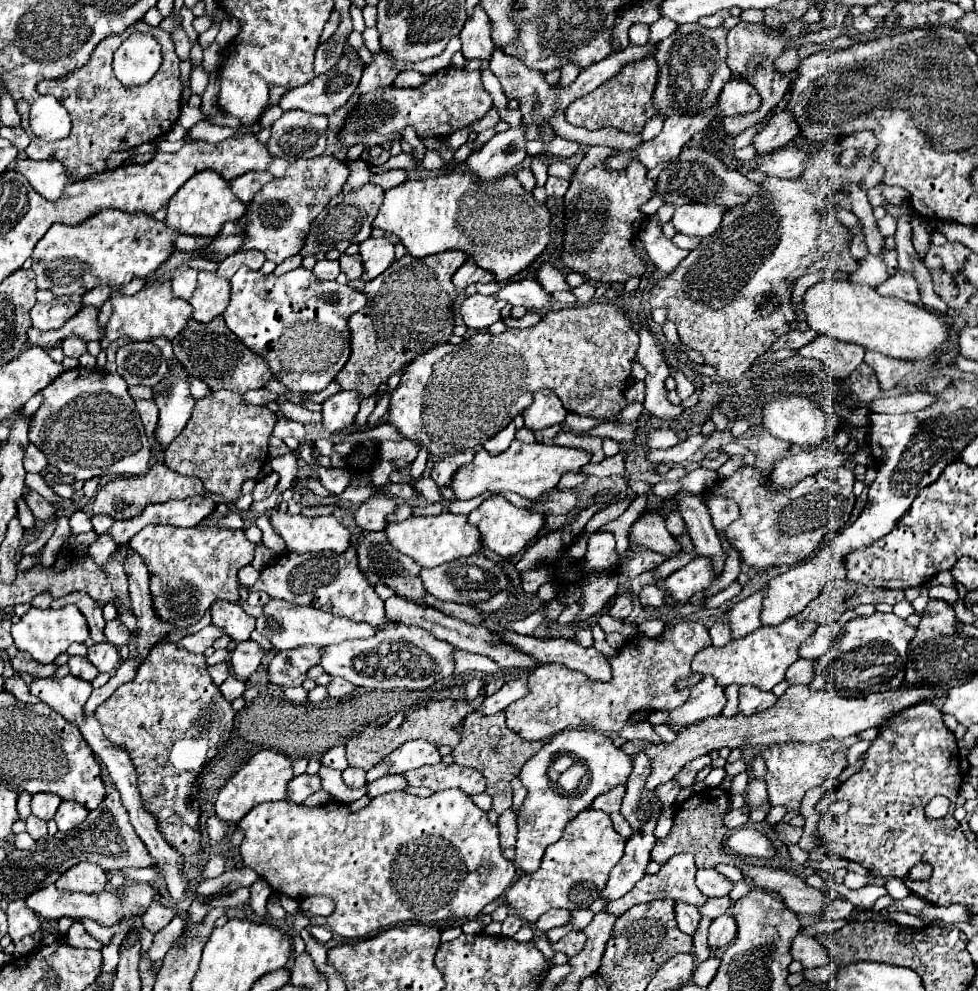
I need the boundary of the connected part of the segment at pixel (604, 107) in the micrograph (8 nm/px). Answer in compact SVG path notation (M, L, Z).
M654 57L644 59L642 63L634 63L634 67L626 67L626 71L618 75L618 79L610 79L610 83L604 83L602 87L598 87L598 91L592 91L570 103L566 109L566 121L570 125L586 127L590 131L612 125L628 133L640 133L646 121L650 121L652 117L666 119L666 115L662 115L652 101L656 83L658 83L658 63Z

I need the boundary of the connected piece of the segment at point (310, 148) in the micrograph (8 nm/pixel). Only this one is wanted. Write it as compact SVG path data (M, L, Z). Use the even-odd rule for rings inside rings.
M300 109L286 111L272 125L268 151L272 157L280 157L288 163L318 157L326 149L326 131L328 117L312 115Z

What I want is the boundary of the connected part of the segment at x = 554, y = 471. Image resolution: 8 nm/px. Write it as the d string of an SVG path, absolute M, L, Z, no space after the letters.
M512 441L512 445L500 455L488 455L486 449L480 449L474 461L458 475L454 475L452 489L458 499L472 499L482 493L504 493L514 491L526 499L538 499L540 495L552 491L564 473L582 473L582 467L590 463L590 453L574 447L558 447L558 445L542 445L532 443L526 445L522 441Z

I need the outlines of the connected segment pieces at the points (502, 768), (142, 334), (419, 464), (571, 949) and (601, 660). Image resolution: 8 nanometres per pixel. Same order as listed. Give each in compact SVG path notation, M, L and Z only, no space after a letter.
M470 713L464 719L464 731L460 735L460 743L452 747L452 757L462 767L472 767L480 771L486 779L486 793L492 797L492 807L500 815L506 811L506 807L512 807L512 787L510 781L520 775L524 763L536 755L536 751L542 747L542 741L524 741L518 735L514 735L506 727L506 715L496 713L490 717L482 717L478 713Z
M170 279L146 281L146 285L132 297L122 295L118 291L112 291L110 301L112 301L112 317L110 317L108 325L106 325L106 337L102 339L104 349L112 341L116 341L118 337L130 337L134 341L148 341L152 337L174 339L178 335L178 331L182 331L182 327L186 325L186 321L192 315L190 303L180 299L180 297L174 297L172 287L170 287Z
M420 449L420 453L418 453L418 457L416 457L416 461L410 465L410 471L408 471L408 475L410 475L410 479L420 479L420 475L424 473L424 469L426 469L426 461L428 461L428 453L424 451L424 449Z
M574 931L574 933L568 933L566 937L562 937L558 943L554 943L552 949L560 951L560 953L566 953L568 957L572 957L572 955L576 955L576 953L582 951L584 943L586 943L586 935L582 931Z
M502 633L502 637L516 649L534 655L540 663L560 663L568 669L582 671L590 681L610 681L612 669L604 653L594 647L582 647L566 639L534 639L528 635Z

